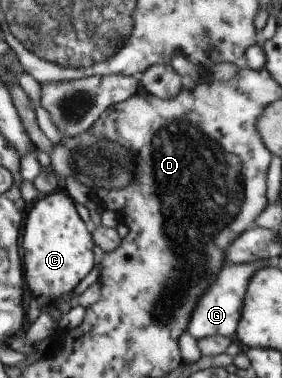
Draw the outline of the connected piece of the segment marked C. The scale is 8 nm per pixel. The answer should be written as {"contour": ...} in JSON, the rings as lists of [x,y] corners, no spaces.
{"contour":[[[60,189],[41,195],[30,204],[22,244],[25,246],[25,277],[29,281],[26,287],[30,289],[31,295],[45,302],[67,294],[91,271],[91,235],[79,219],[73,201]]]}

